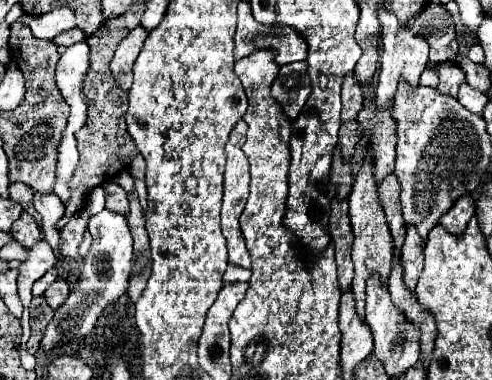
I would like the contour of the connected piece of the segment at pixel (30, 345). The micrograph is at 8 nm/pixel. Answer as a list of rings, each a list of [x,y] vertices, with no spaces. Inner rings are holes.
[[[43,295],[33,297],[33,301],[29,305],[29,311],[31,311],[31,337],[27,341],[27,349],[31,353],[35,353],[39,349],[39,343],[41,343],[43,335],[45,335],[45,327],[53,319],[55,311],[47,305],[47,301],[45,301]]]

